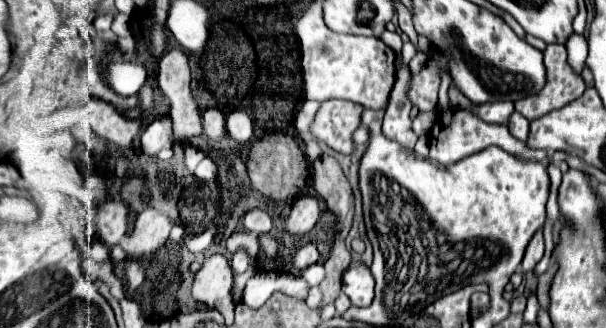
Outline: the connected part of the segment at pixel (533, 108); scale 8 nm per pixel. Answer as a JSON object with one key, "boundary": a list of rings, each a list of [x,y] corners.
{"boundary":[[[548,44],[544,50],[546,84],[544,88],[530,96],[514,102],[514,108],[528,120],[540,118],[552,110],[566,106],[568,102],[580,98],[586,90],[582,76],[574,74],[566,62],[566,48],[562,44]]]}

